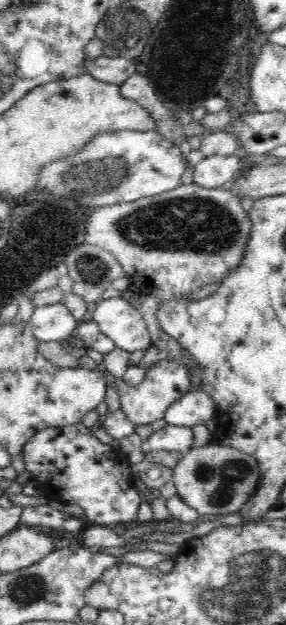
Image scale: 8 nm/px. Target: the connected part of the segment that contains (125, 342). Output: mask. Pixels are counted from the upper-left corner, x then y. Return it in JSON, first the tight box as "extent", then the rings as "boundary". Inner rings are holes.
{"extent":[95,297,153,352],"boundary":[[[120,297],[104,299],[97,305],[95,319],[121,350],[134,352],[153,345],[144,317],[127,300]]]}

